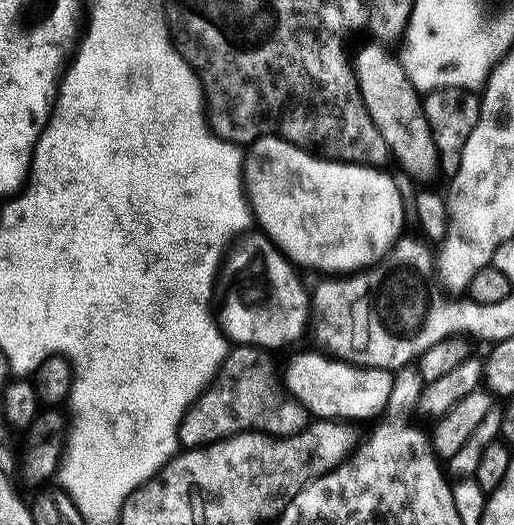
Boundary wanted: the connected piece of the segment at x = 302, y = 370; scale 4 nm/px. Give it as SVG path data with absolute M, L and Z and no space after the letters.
M316 351L301 352L291 357L285 368L285 382L283 380L284 391L304 406L310 417L342 422L372 421L384 411L395 379L390 369L360 368L358 364L349 364L324 351Z

